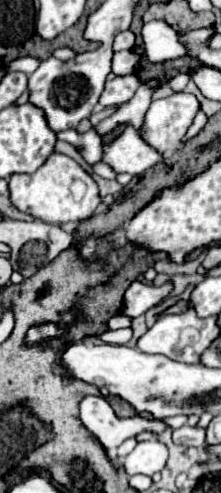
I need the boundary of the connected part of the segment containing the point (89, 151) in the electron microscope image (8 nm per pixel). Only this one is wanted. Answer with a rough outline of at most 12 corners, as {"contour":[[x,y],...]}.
{"contour":[[95,128],[85,134],[75,130],[59,132],[67,140],[81,148],[81,156],[93,164],[103,158],[103,138]]}

